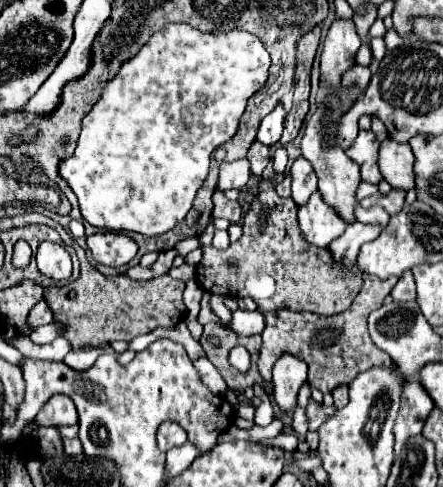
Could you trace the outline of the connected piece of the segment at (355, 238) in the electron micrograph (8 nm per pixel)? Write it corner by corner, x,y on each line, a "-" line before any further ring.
360,221
352,223
328,249
332,251
332,255
346,267
352,267
352,263
356,263
356,255
360,251
360,247
366,241
374,241
380,235
382,227
378,223
374,225
364,225

